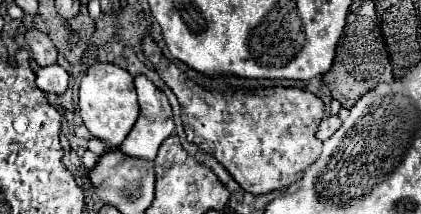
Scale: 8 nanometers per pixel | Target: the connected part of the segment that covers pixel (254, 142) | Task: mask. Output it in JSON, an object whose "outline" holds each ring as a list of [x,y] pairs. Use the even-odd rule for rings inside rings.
{"outline":[[[152,36],[142,38],[142,52],[178,98],[186,138],[212,154],[250,194],[288,188],[318,160],[322,142],[314,134],[324,116],[324,104],[312,92],[282,86],[268,88],[260,94],[242,94],[234,90],[210,92],[172,64],[160,52]]]}

